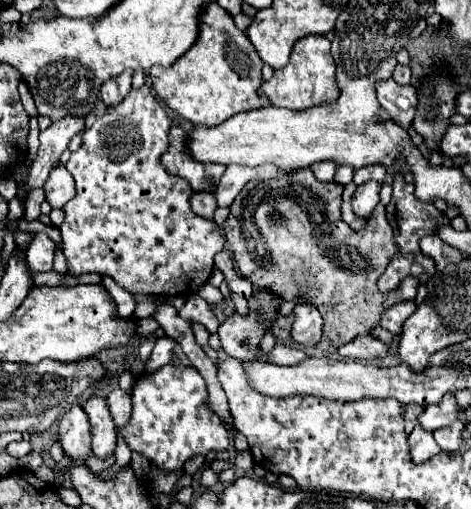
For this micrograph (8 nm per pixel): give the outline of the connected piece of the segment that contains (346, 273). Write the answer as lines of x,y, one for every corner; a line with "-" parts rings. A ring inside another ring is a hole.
309,167
283,175
281,179
253,179
235,197
229,217
223,223
227,245
233,253
233,259
237,259
235,263
245,279
249,279
255,287
269,285
269,289
277,289
277,293
281,293
281,297
285,297
287,301
295,301
305,293
311,299
311,305
319,309
323,317
323,335
317,347
321,347
327,355
337,353
337,349
349,343
353,337
369,333
371,327
379,323
381,313
393,303
413,301
420,284
412,277
402,282
398,290
390,291
387,295
377,289
377,279
383,275
385,267
399,251
397,243
393,241
393,229
391,225
383,225
383,229
353,231
341,219
341,193
343,185
335,181
317,181
-
249,225
257,229
257,235
253,235

